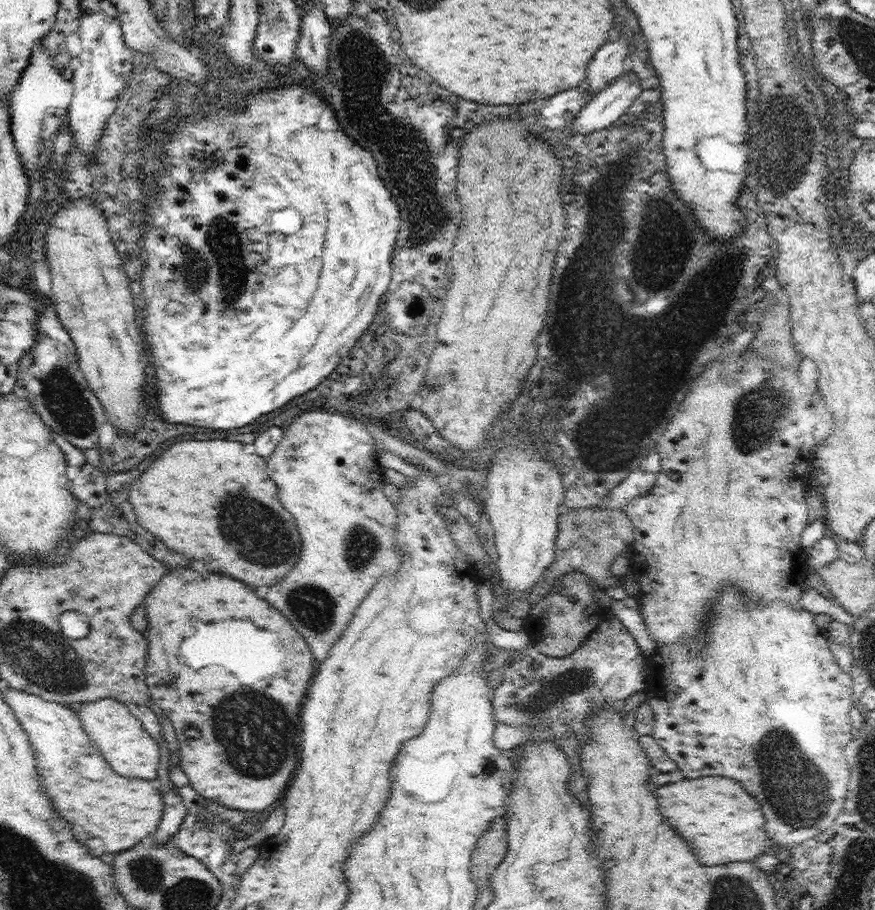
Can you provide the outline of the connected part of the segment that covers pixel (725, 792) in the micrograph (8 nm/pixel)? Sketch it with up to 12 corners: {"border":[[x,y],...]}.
{"border":[[714,776],[654,787],[706,866],[769,847],[758,802]]}

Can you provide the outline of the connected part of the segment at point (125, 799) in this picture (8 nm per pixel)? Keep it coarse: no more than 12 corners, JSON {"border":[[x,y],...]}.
{"border":[[9,687],[58,812],[90,854],[132,848],[164,814],[118,776],[74,709]]}

